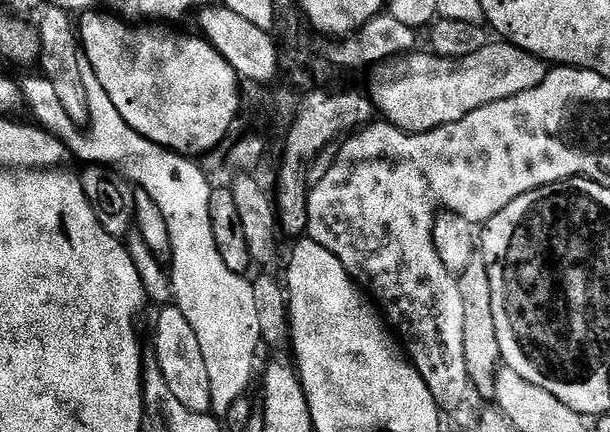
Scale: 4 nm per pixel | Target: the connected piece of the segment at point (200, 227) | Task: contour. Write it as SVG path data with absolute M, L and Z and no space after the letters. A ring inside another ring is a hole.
M79 54L78 60L80 61L80 74L84 81L84 93L88 93L88 109L90 110L88 126L85 128L87 129L86 135L78 132L81 130L76 129L73 121L64 118L56 92L41 74L30 75L23 83L20 83L20 94L25 110L28 109L34 114L33 122L37 126L44 128L51 135L58 136L63 141L68 140L69 150L73 154L75 151L83 159L81 161L83 164L93 164L95 162L94 151L98 151L97 162L99 164L113 167L134 187L143 187L148 197L152 197L152 201L160 205L160 213L164 213L164 225L168 225L168 237L172 237L172 249L168 260L170 283L173 287L172 299L180 309L180 313L188 317L188 325L192 325L196 333L196 341L200 341L200 353L204 353L204 366L208 368L211 410L217 416L225 416L233 401L250 391L248 389L250 378L254 375L254 358L258 355L262 334L260 333L260 317L256 313L253 282L246 275L232 273L232 269L228 269L228 265L220 261L220 249L216 249L216 237L212 237L212 221L210 220L212 182L210 183L209 177L194 164L197 162L193 158L177 155L175 151L156 145L140 133L136 133L136 129L132 129L128 121L124 121L124 117L116 113L116 105L112 105L108 93L104 93L104 85L100 85L96 73L92 70L92 61L88 61L88 57L84 54Z

